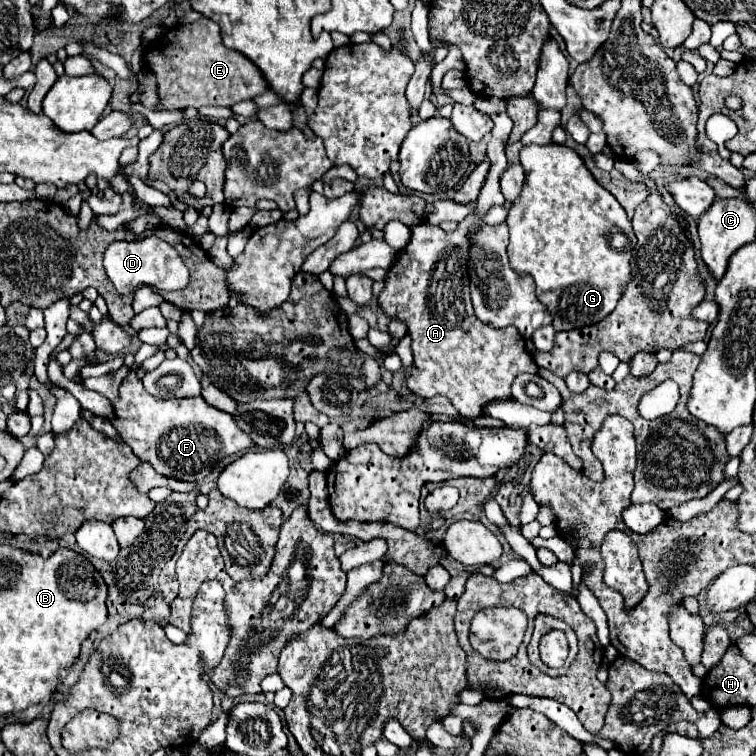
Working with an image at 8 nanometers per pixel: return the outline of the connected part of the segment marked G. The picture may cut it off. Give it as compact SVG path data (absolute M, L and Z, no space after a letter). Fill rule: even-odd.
M560 144L524 146L520 150L520 162L526 172L526 182L506 216L510 266L516 274L530 274L534 278L536 296L548 306L556 332L596 324L616 308L624 286L630 282L630 246L616 250L610 244L616 232L626 234L628 242L636 242L630 220L618 200L594 180L582 158L572 148Z

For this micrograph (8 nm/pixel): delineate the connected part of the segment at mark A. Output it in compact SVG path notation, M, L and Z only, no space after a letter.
M470 216L458 224L454 232L444 232L434 224L418 224L412 228L412 238L408 246L398 254L396 264L388 270L386 288L378 296L378 306L390 318L398 318L406 324L408 336L412 338L412 368L406 374L406 386L410 392L422 398L432 396L446 396L456 406L456 410L464 418L478 418L484 406L492 400L508 400L510 386L514 378L522 372L536 374L538 366L532 360L530 352L526 350L526 342L520 342L520 334L514 326L506 328L492 328L480 322L474 316L472 302L470 302L470 282L466 274L468 262L468 238L466 232L472 226L480 226L482 220L478 216Z

